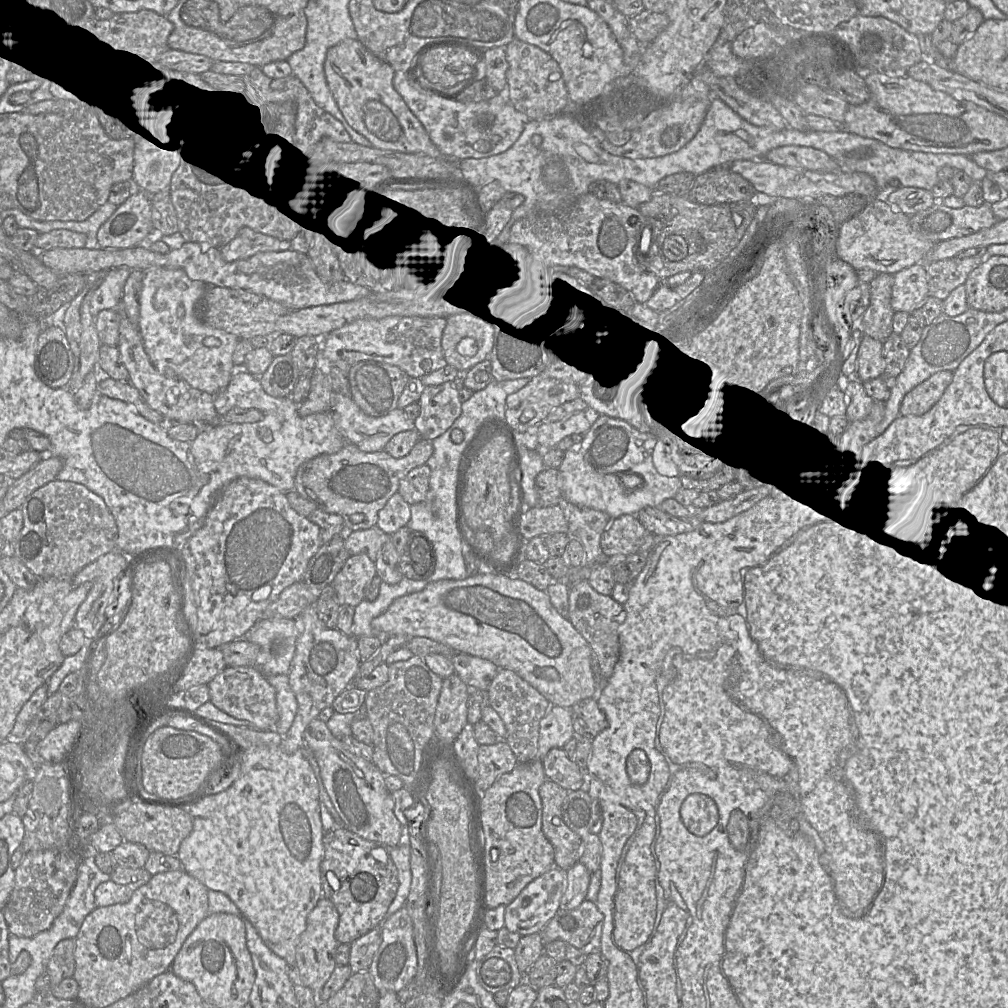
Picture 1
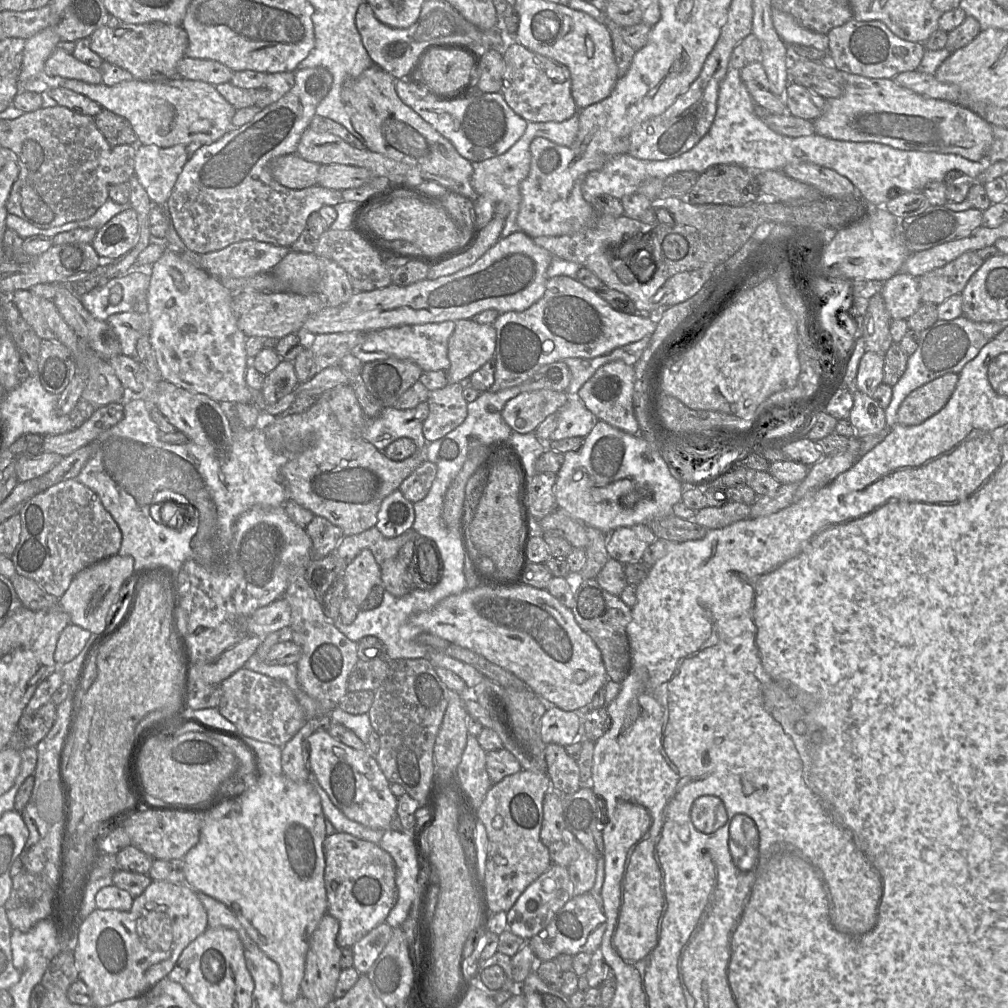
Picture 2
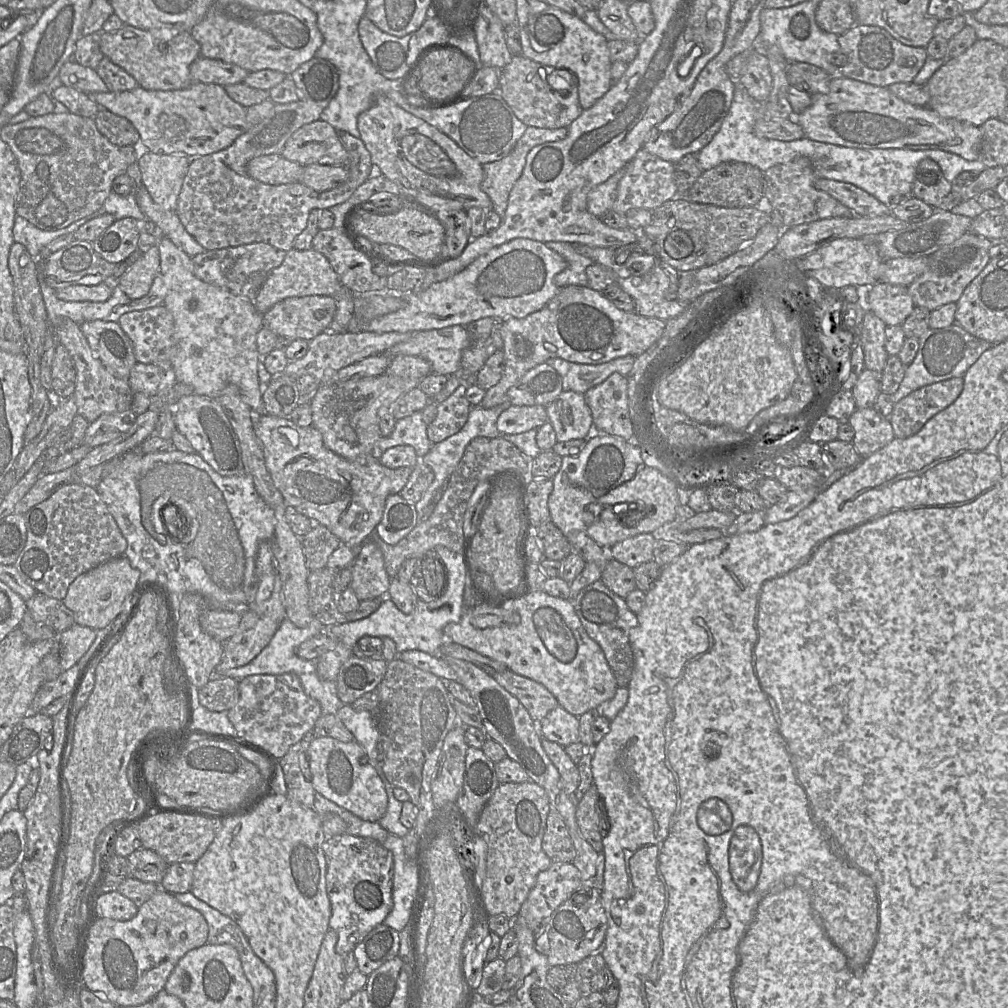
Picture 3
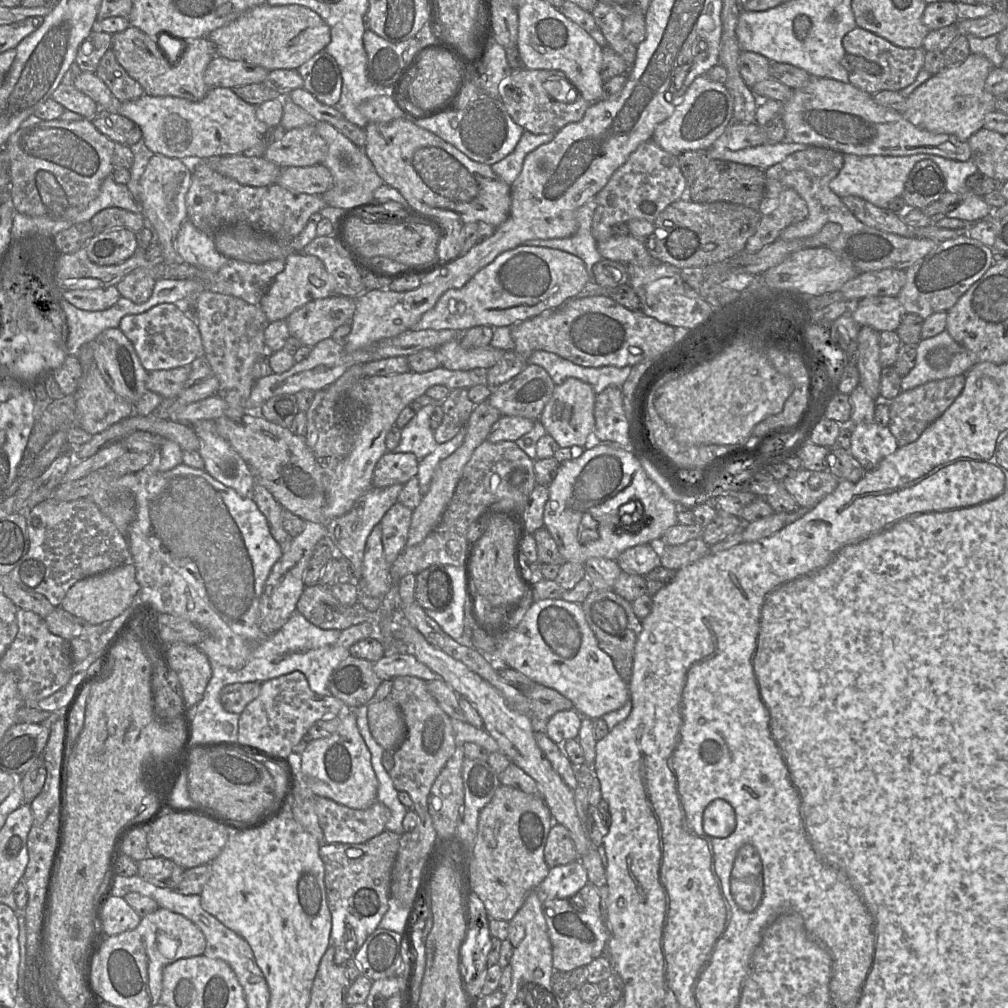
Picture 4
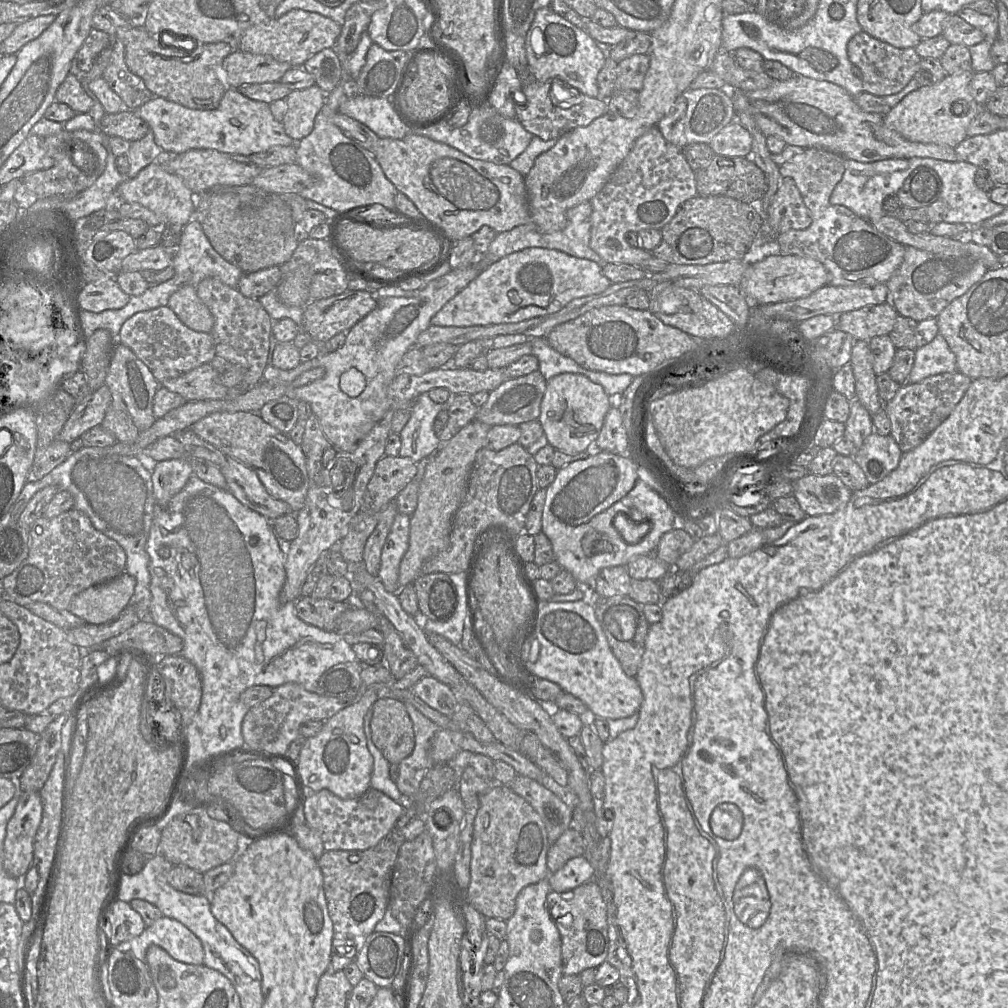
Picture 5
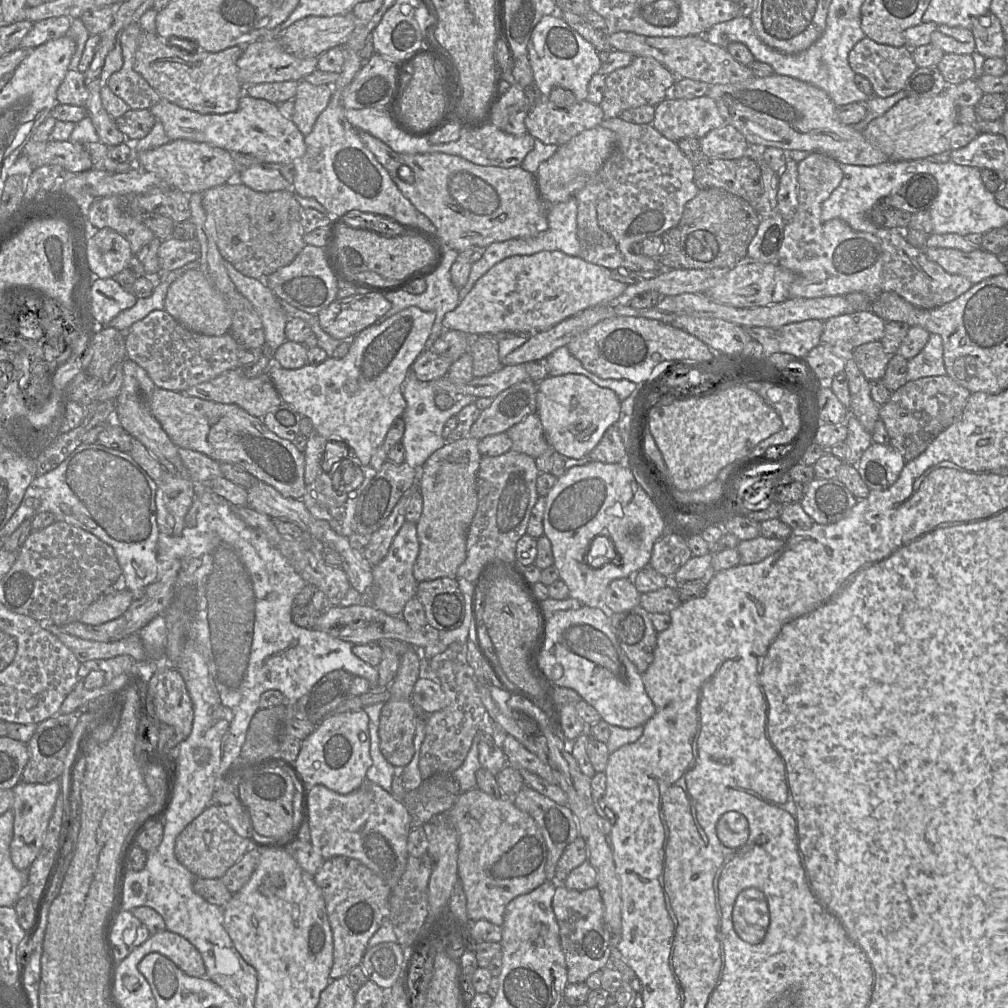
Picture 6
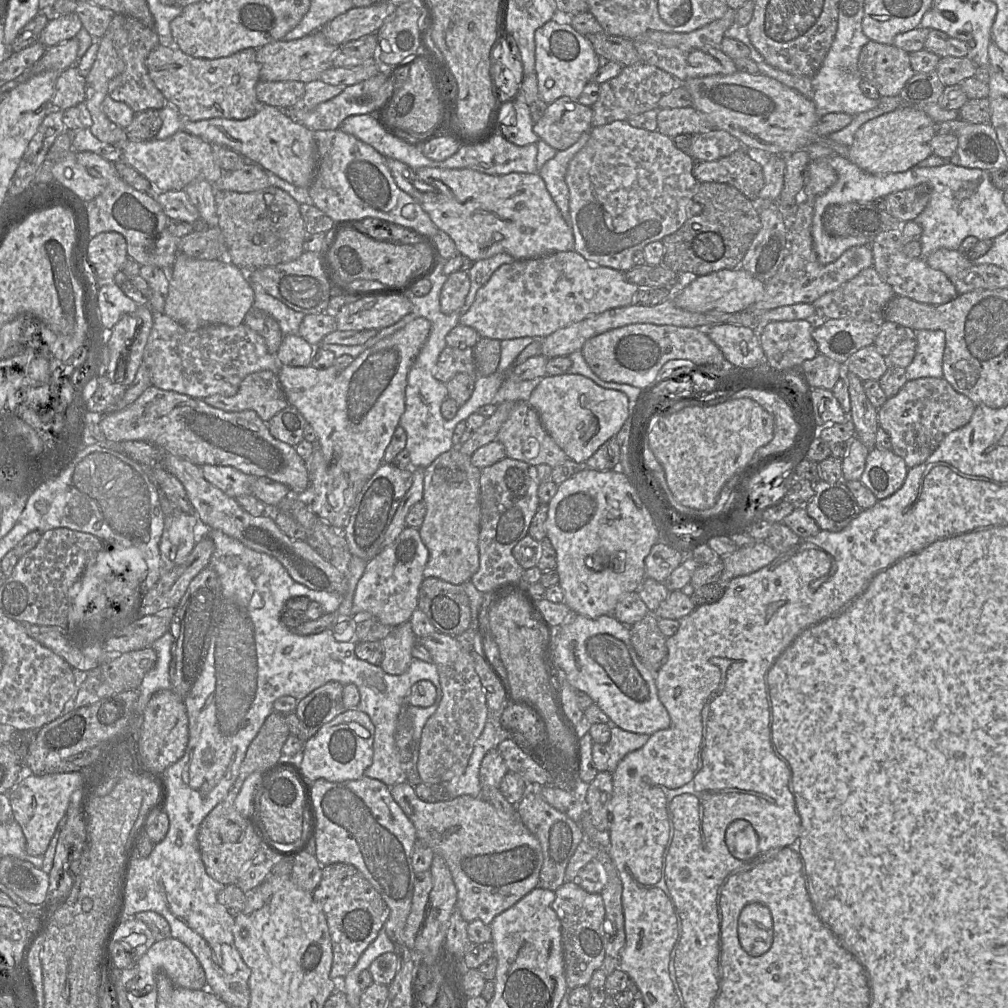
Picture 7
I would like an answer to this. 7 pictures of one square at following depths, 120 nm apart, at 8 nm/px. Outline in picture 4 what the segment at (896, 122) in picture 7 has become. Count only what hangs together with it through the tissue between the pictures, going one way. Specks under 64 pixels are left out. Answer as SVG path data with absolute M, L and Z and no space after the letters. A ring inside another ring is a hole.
M971 53L961 64L945 67L916 88L906 98L904 110L900 113L917 127L967 141L983 128L985 116L995 111L995 96L985 90L986 78L993 68L986 57Z

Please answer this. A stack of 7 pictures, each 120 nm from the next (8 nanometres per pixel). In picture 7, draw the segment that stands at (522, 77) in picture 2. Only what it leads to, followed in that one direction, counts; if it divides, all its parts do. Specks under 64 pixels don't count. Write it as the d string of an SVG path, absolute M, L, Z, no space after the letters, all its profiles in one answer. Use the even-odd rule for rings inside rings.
M568 96L558 98L547 106L543 117L533 124L533 131L539 138L557 151L569 148L585 131L592 128L592 107L575 102L575 108L572 111L568 111L566 110L566 104L570 102L573 102L573 100Z

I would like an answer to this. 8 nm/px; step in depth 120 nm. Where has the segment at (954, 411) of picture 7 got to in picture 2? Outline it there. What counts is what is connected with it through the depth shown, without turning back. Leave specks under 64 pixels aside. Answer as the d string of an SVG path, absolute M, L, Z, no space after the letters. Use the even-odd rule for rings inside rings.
M948 373L913 390L898 408L897 424L919 425L936 414L949 401L958 380L958 373Z

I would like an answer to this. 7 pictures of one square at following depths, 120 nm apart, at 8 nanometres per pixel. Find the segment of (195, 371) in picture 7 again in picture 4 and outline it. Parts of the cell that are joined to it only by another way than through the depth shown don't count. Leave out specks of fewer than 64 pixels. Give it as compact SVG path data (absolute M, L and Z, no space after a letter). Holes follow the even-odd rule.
M162 303L140 314L124 316L119 328L130 340L148 372L190 366L204 355L202 337L195 319L181 304Z

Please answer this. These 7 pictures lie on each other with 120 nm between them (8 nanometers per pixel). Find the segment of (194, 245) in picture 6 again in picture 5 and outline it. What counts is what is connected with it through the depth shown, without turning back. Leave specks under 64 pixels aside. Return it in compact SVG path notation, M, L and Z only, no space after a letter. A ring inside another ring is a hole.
M155 246L143 250L136 249L122 262L120 272L153 270L161 271L172 265L175 249Z

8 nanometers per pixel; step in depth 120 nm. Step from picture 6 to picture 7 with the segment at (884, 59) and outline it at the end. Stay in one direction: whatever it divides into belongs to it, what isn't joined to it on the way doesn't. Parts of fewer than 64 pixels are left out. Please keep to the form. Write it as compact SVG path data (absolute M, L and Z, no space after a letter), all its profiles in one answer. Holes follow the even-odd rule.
M869 41L861 49L858 70L862 79L872 84L881 97L899 95L915 74L908 52L893 44L874 41Z

